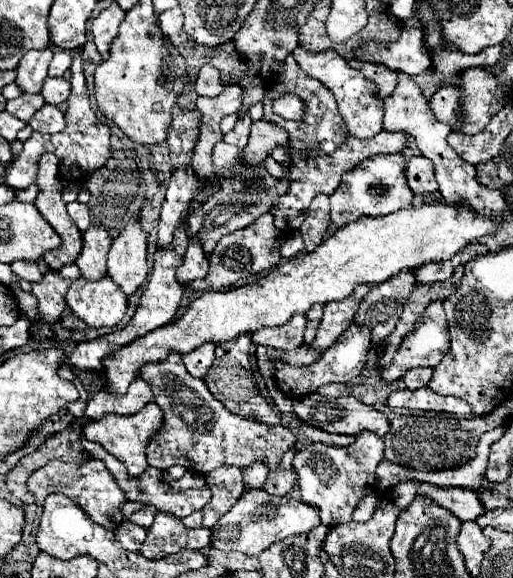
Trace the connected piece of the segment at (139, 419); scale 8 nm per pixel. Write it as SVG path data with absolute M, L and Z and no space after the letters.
M148 404L144 410L132 414L132 416L118 416L118 414L108 414L102 420L96 422L88 422L84 424L82 434L94 442L100 442L112 456L116 456L120 462L126 464L130 478L140 476L146 468L146 446L152 440L152 436L162 428L162 410L158 404Z

